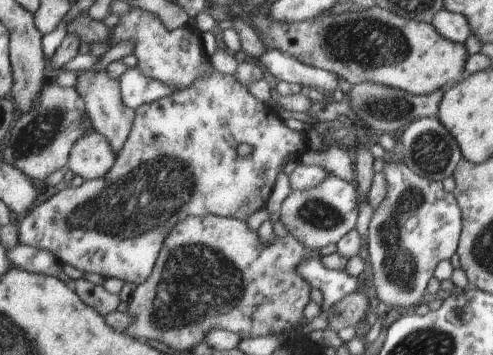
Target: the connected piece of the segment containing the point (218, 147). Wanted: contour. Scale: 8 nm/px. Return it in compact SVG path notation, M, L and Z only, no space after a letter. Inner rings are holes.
M214 71L209 72L206 76L199 77L193 84L186 86L185 89L175 90L169 96L160 98L159 100L146 100L142 105L134 109L134 119L123 146L117 153L117 160L114 166L103 176L83 181L78 187L68 186L64 190L60 190L53 194L47 201L35 206L26 213L21 221L15 221L18 230L18 242L21 245L32 246L41 250L48 250L56 256L56 259L62 264L69 264L77 270L84 273L95 273L101 278L108 277L121 279L123 282L133 282L133 284L141 284L153 272L153 264L158 258L159 250L163 246L165 236L179 221L185 220L186 217L199 215L215 215L218 217L233 217L240 221L245 221L253 212L264 208L265 200L271 194L277 170L281 166L281 160L285 154L301 155L308 150L305 137L301 137L297 132L287 130L283 126L283 122L277 118L277 112L269 105L257 102L247 90L241 85L233 75L221 74ZM245 142L252 148L252 154L248 158L241 158L239 154L235 154L235 148Z

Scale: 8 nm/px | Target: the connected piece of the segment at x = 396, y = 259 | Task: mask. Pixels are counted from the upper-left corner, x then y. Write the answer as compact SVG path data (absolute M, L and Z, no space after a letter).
M385 161L382 175L386 184L385 196L373 208L365 243L376 297L393 309L394 306L411 306L419 302L429 276L434 274L433 268L456 252L463 229L463 216L453 194L443 192L439 182L412 173L402 161Z

